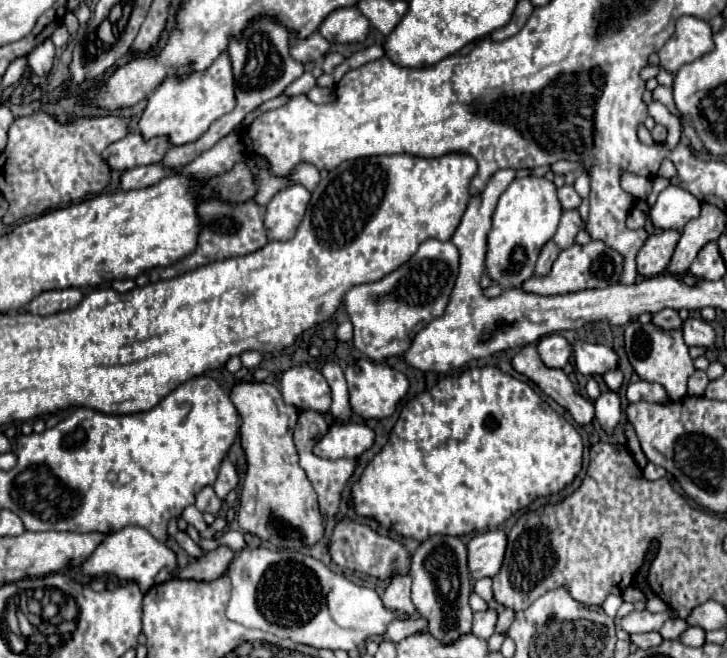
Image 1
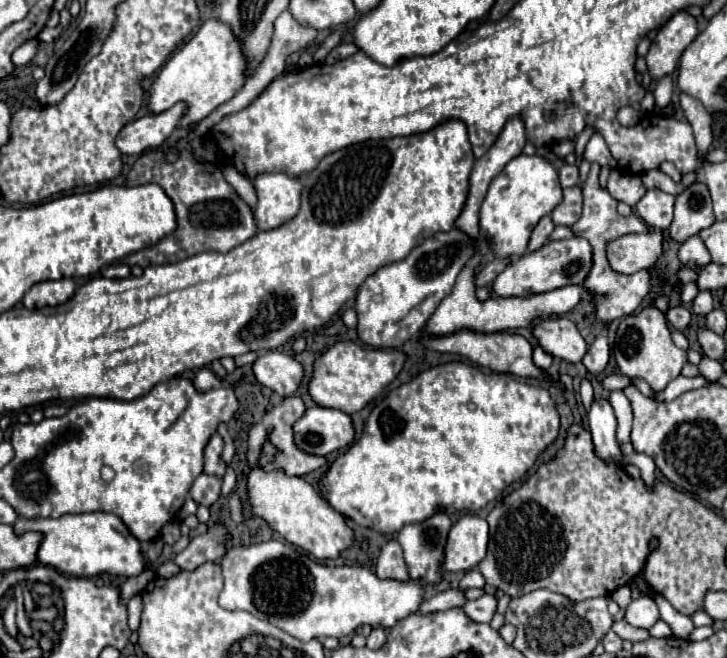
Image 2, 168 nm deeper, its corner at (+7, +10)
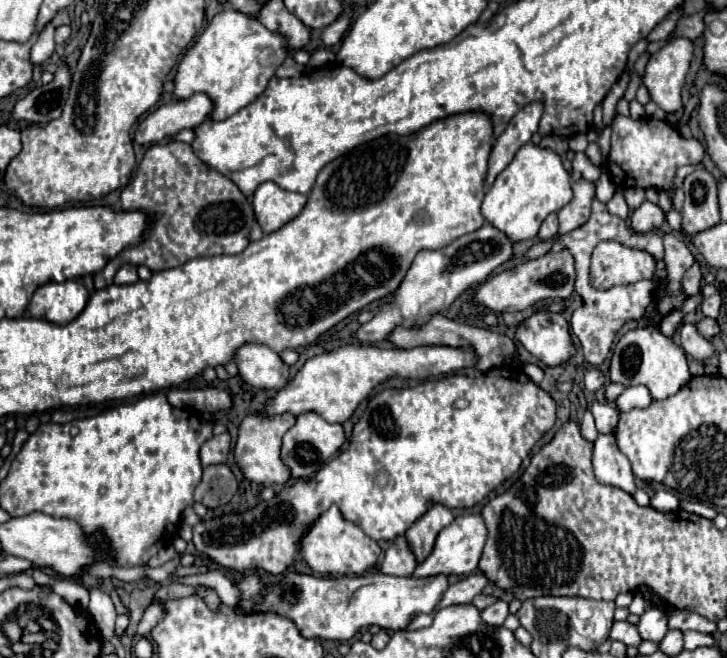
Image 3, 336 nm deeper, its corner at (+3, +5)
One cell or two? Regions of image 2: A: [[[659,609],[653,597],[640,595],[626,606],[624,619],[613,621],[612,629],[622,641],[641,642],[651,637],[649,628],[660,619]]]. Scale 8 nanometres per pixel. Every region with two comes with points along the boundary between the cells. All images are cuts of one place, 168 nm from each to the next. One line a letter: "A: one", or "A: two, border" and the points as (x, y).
A: two, border (623, 620), (636, 627), (648, 629)

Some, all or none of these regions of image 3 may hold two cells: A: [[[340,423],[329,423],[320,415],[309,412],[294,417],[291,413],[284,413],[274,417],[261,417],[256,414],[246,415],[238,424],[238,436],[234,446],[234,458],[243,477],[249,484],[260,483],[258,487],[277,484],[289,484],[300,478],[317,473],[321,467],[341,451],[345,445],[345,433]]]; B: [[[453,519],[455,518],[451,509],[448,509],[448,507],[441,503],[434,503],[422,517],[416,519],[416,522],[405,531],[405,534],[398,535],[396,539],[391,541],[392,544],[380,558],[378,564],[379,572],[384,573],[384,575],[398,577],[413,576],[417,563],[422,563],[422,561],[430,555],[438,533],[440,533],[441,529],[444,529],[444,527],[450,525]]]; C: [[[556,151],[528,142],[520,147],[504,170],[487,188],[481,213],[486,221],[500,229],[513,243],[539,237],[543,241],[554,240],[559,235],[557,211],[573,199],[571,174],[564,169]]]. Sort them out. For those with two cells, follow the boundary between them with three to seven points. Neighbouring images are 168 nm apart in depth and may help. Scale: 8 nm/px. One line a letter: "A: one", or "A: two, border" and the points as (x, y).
A: two, border (296, 417), (293, 424), (283, 434), (279, 448), (279, 456), (288, 469), (292, 480)
B: two, border (405, 534), (411, 548), (417, 562)
C: two, border (556, 212), (552, 212), (541, 223), (537, 234)

